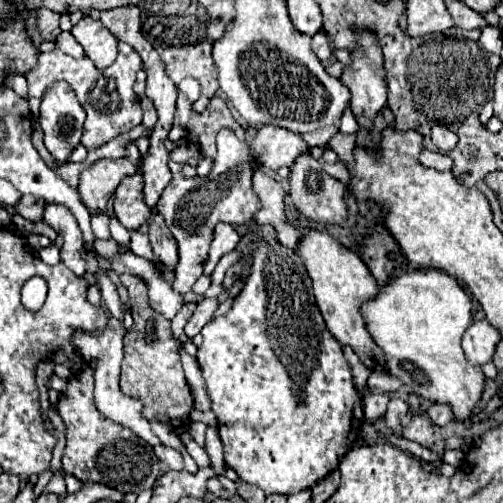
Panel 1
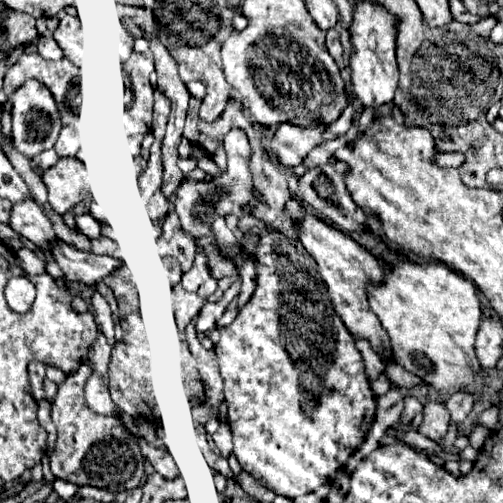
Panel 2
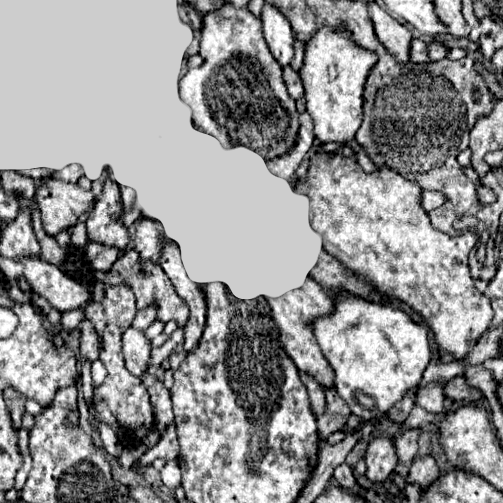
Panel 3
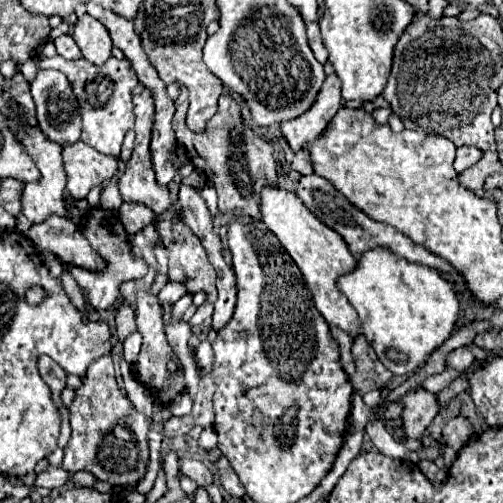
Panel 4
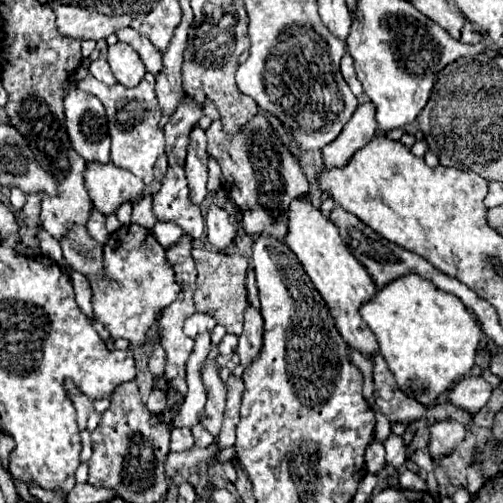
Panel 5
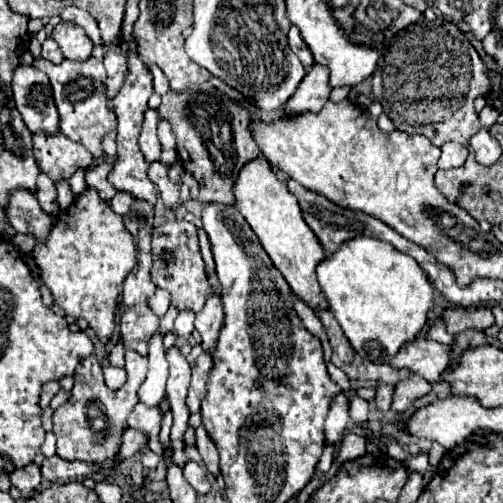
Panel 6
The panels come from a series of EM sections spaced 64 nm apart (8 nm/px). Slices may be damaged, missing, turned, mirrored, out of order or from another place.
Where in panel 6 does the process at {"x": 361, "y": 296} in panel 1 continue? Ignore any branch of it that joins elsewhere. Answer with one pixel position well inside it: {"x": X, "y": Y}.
{"x": 273, "y": 213}

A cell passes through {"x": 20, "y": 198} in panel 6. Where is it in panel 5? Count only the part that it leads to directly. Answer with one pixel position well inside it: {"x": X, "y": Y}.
{"x": 78, "y": 248}

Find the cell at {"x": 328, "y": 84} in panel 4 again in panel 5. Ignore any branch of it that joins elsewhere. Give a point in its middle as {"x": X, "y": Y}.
{"x": 362, "y": 127}

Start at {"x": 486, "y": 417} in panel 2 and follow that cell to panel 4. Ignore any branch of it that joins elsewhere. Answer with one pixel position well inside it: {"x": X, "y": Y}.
{"x": 458, "y": 432}

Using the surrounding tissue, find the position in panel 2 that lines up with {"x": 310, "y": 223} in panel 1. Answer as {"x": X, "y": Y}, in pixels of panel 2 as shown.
{"x": 319, "y": 221}

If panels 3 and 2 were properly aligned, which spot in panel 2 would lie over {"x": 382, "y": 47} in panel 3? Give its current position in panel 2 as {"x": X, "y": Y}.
{"x": 416, "y": 4}

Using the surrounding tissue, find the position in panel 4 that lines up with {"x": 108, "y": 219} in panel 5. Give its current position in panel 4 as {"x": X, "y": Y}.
{"x": 78, "y": 196}

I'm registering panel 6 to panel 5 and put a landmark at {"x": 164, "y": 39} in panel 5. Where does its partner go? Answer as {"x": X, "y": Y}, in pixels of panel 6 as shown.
{"x": 111, "y": 14}

